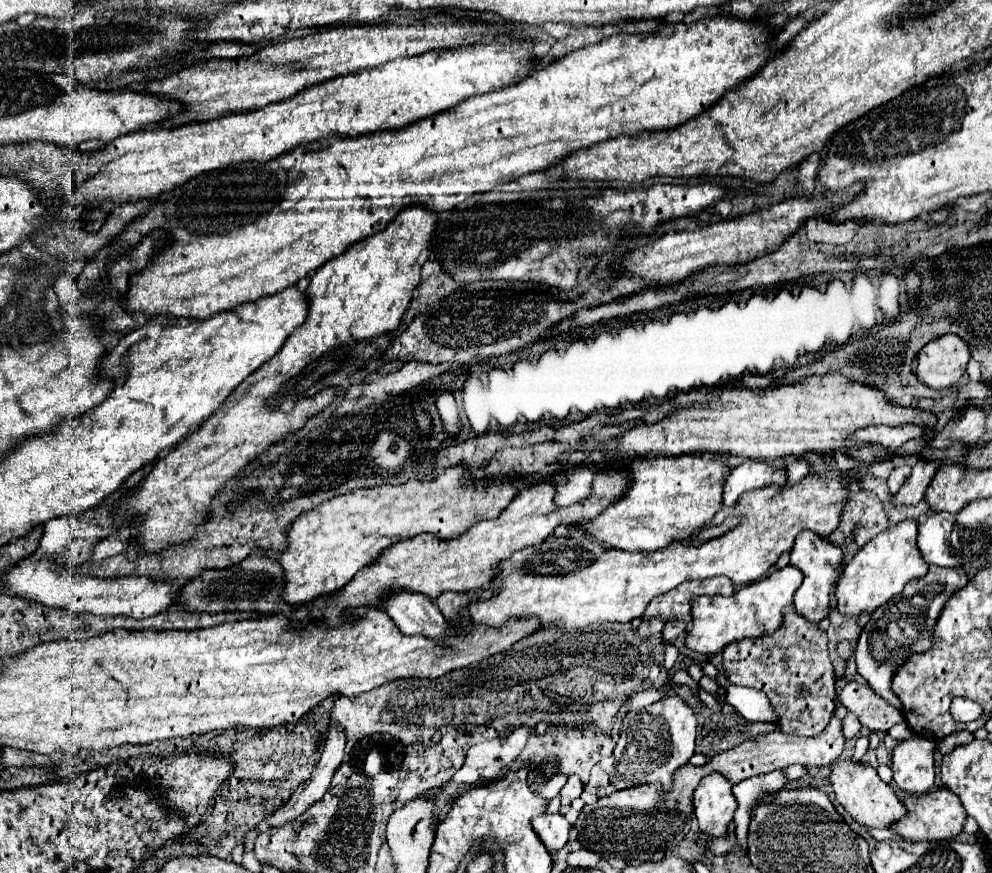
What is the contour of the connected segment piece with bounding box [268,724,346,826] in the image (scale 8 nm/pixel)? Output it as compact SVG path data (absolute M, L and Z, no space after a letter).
M330 724L324 754L322 754L318 766L314 768L310 780L306 780L302 786L298 786L296 792L290 796L290 800L278 812L274 812L268 818L270 826L282 826L282 824L286 824L288 820L292 820L298 814L302 814L310 804L318 802L320 796L324 796L324 792L328 790L328 784L330 784L336 768L342 762L344 744L346 744L344 730L340 726L336 726L336 724Z

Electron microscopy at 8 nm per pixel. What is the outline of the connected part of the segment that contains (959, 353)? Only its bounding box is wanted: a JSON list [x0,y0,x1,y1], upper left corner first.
[914,334,970,390]

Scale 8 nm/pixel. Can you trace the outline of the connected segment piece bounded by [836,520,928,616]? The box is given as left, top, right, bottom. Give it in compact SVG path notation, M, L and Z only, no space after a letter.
M904 520L890 530L874 536L854 558L844 566L844 574L836 586L836 608L846 616L870 614L900 594L910 580L924 578L928 564L922 560L916 546L916 520Z

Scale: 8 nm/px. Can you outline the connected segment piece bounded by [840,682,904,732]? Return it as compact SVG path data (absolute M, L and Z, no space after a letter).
M848 682L840 692L840 704L854 712L862 726L874 732L886 732L904 720L902 710L884 702L868 684Z

